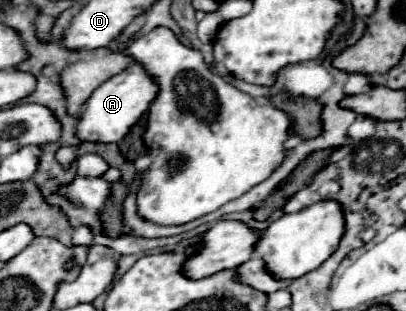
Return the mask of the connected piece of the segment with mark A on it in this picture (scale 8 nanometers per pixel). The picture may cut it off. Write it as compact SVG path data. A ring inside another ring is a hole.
M133 62L129 68L103 82L91 94L91 98L87 100L87 108L81 114L77 136L85 142L121 142L137 124L137 120L147 112L147 106L151 106L155 94L159 94L159 86L155 86L155 80L147 78L147 70Z

